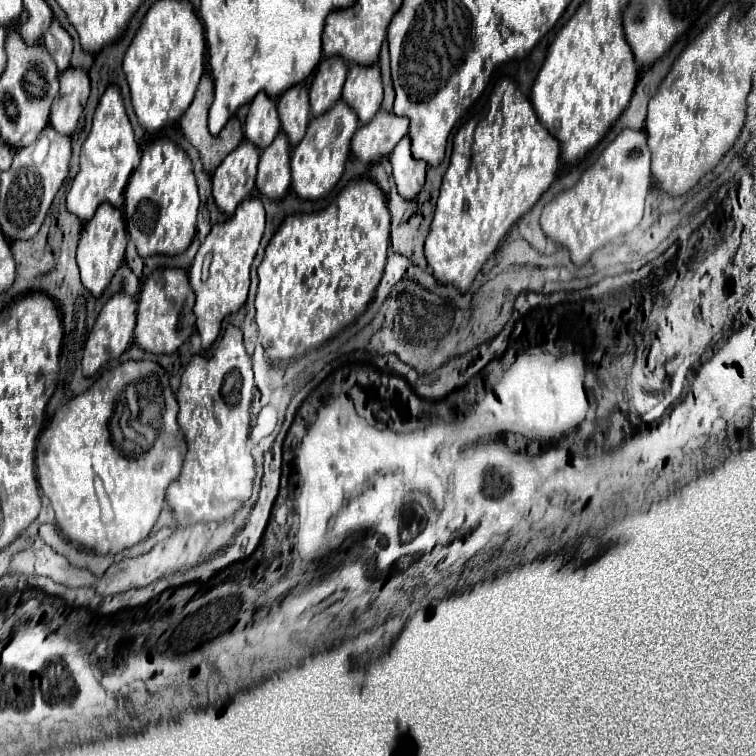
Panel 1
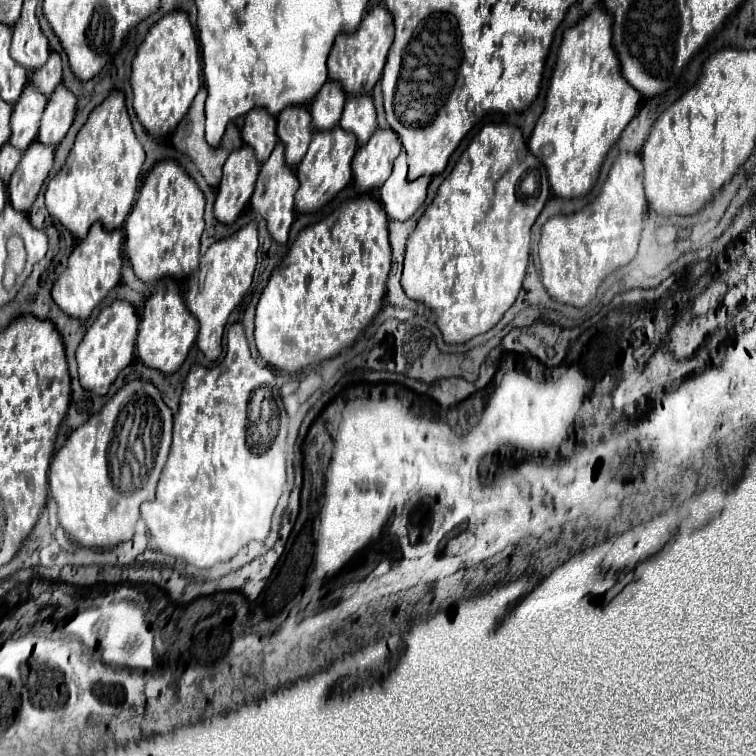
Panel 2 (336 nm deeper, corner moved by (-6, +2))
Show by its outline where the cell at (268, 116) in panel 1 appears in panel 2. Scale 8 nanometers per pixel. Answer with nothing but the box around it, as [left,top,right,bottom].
[242,108,278,162]

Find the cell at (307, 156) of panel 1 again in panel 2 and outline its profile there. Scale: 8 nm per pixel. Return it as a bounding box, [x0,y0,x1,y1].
[294,126,358,214]

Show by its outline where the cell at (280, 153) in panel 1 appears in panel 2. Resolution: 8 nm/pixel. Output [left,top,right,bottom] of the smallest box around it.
[250,142,300,244]

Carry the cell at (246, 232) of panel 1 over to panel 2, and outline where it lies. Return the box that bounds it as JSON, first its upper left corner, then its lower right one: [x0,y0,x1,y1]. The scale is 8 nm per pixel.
[186,220,258,360]

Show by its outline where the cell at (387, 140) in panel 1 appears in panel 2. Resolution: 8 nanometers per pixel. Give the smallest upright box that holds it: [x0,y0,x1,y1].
[352,128,402,192]

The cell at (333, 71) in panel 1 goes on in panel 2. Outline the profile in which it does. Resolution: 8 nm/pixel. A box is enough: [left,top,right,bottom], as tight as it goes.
[310,80,346,130]

